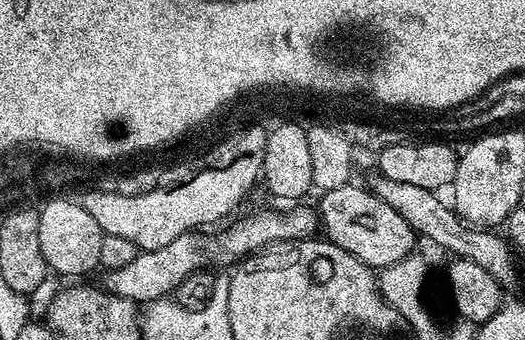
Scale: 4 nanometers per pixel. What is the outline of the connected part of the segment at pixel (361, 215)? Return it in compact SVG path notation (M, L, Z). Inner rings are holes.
M355 183L327 190L320 194L319 225L324 236L337 245L340 251L355 255L364 265L374 271L390 269L414 252L413 244L419 241L418 234L395 211L377 198L368 188L360 189Z

